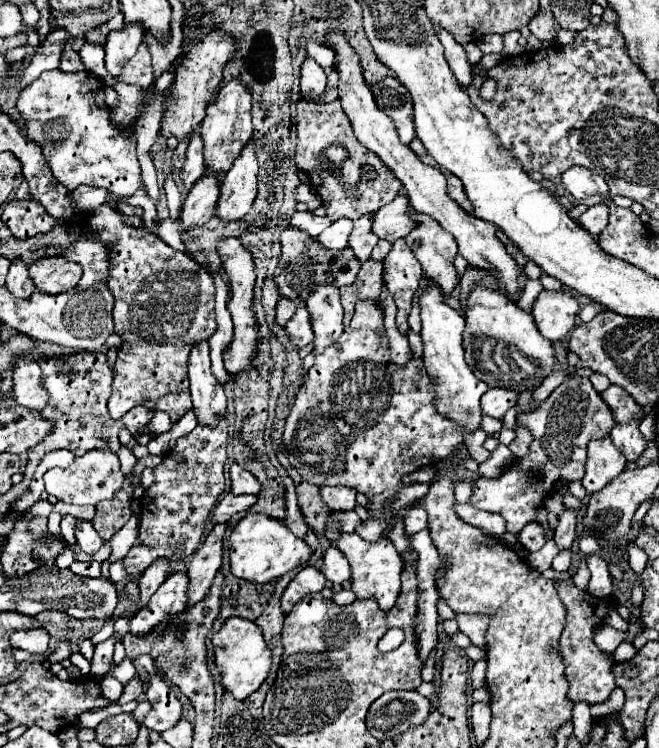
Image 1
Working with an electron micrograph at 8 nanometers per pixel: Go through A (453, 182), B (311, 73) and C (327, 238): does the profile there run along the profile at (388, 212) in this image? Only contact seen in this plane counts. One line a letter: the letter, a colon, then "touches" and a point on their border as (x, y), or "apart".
A: apart
B: apart
C: apart

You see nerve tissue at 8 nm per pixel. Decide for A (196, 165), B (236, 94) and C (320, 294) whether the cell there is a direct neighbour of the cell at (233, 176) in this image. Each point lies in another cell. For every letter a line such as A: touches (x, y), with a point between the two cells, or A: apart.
A: apart
B: touches (236, 156)
C: apart

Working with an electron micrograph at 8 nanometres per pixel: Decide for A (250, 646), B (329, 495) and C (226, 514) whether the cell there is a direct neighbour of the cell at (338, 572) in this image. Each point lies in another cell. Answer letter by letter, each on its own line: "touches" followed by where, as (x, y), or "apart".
A: apart
B: apart
C: apart

